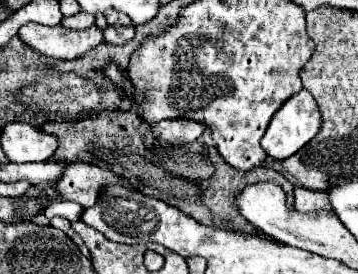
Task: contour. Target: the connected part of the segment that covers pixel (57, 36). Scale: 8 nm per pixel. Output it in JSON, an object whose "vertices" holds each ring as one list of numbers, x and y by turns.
{"vertices":[[29,22,21,26,17,34,39,54,59,60,75,60,104,40,102,31,96,25,82,31,74,31,63,26,45,26]]}

